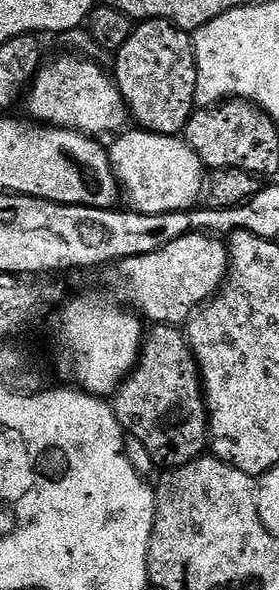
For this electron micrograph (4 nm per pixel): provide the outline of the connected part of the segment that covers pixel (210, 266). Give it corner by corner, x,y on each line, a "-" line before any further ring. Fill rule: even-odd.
190,232
161,250
153,250
153,254
125,258
108,267
107,284
115,291
114,299
130,306
144,321
183,326
218,292
227,277
227,261
227,245
222,239

